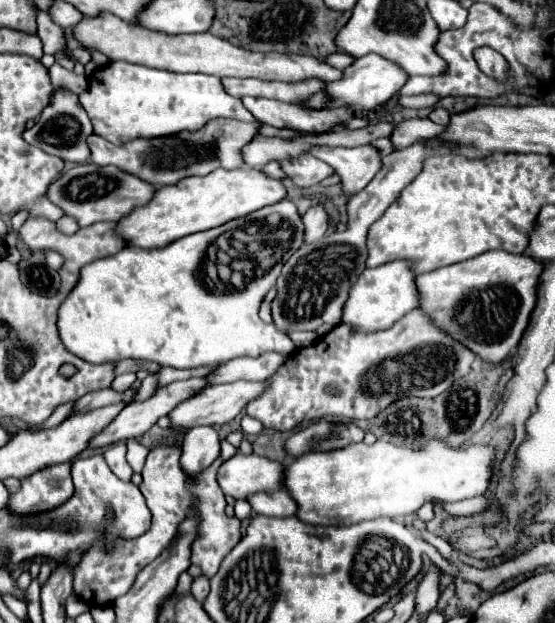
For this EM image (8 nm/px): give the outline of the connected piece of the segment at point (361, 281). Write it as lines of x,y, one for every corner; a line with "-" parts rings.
394,260
378,268
366,268
364,274
360,274
356,286
352,286
352,294
344,306
344,324
354,326
354,330
360,332
376,332
392,326
398,322
404,314
418,308
420,294
416,286
416,274
412,270
412,262

